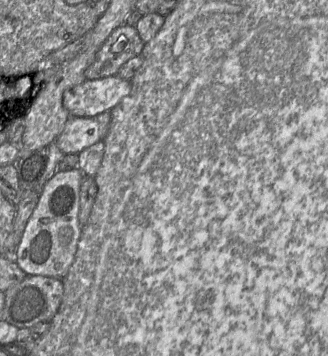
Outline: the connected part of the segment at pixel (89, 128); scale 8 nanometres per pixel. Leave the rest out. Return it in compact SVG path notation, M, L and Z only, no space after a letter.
M71 116L55 143L63 153L78 155L99 141L102 141L101 128L96 118Z

